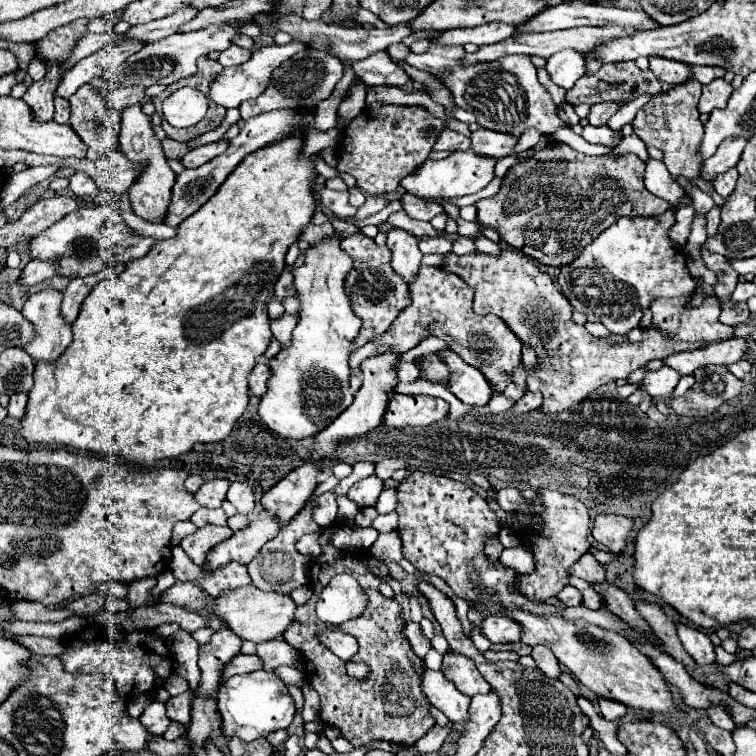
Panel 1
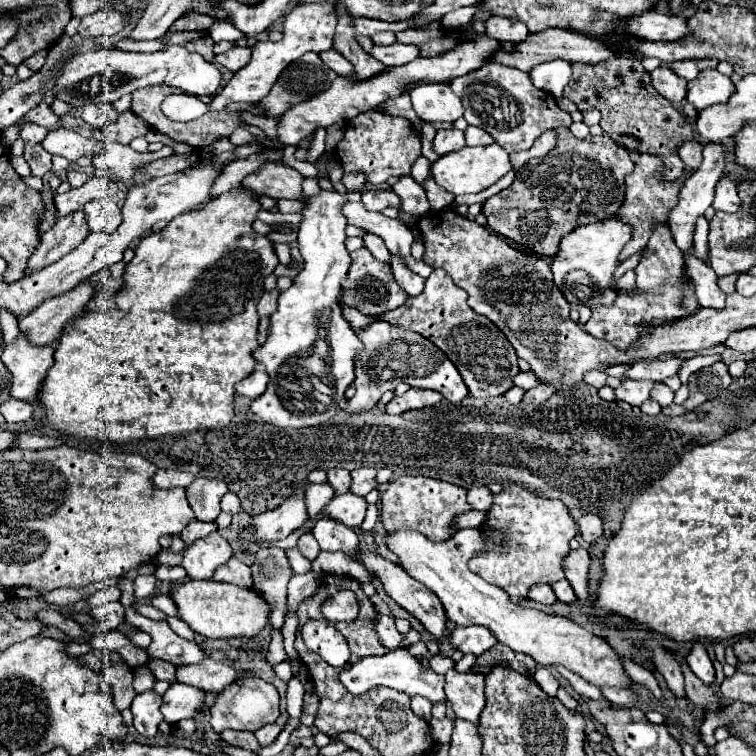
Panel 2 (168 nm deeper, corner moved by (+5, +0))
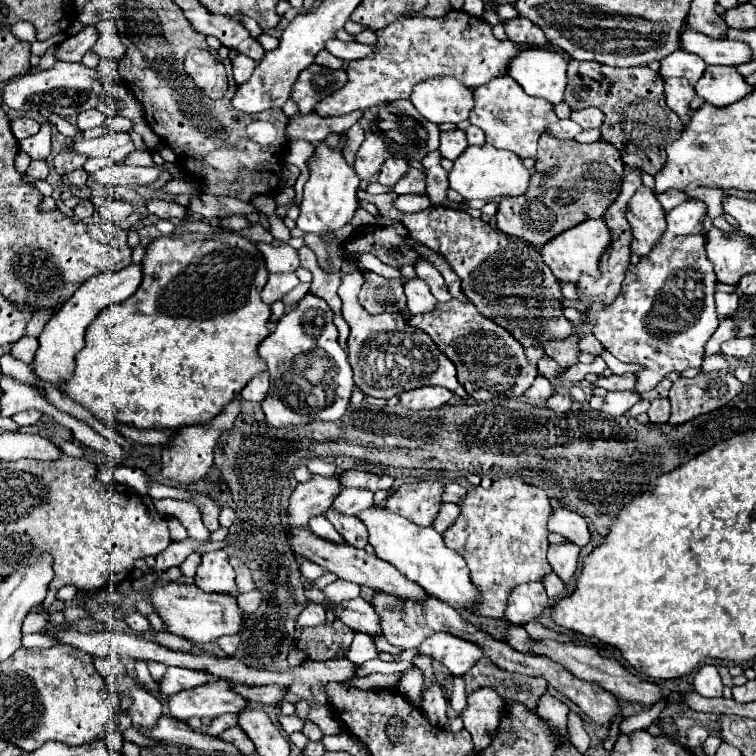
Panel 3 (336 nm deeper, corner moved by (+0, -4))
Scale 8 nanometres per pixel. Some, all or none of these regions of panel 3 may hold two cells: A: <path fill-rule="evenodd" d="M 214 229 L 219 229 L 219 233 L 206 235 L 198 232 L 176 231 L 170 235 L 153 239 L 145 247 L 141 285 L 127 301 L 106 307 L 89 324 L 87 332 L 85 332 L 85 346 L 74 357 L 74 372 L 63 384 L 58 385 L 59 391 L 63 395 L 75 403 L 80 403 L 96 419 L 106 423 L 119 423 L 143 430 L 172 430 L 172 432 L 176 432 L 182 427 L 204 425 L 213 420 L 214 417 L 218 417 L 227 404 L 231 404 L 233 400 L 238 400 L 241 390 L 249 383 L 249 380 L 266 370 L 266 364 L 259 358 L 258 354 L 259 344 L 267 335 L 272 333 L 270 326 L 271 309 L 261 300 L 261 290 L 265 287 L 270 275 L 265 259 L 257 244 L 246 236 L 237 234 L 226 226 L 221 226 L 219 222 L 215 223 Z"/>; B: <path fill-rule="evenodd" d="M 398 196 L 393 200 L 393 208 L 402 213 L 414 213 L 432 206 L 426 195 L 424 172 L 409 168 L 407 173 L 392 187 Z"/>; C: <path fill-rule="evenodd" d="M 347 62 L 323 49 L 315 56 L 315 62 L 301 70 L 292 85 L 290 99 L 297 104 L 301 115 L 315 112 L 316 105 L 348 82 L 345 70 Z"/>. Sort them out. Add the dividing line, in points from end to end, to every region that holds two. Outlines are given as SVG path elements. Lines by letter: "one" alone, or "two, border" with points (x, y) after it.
A: one
B: two, border (425, 194), (409, 193), (398, 196)
C: two, border (313, 62), (332, 69), (344, 68)

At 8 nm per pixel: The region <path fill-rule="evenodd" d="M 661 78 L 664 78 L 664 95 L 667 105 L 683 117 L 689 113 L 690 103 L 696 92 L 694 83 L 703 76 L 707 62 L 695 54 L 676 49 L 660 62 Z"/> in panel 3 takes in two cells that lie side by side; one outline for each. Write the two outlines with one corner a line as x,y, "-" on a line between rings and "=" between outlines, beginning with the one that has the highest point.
676,49
671,55
667,55
660,62
661,78
684,78
689,83
697,83
703,76
707,62
695,54
=
667,78
664,79
664,95
670,109
679,117
683,117
689,113
689,104
696,92
694,84
689,83
684,78

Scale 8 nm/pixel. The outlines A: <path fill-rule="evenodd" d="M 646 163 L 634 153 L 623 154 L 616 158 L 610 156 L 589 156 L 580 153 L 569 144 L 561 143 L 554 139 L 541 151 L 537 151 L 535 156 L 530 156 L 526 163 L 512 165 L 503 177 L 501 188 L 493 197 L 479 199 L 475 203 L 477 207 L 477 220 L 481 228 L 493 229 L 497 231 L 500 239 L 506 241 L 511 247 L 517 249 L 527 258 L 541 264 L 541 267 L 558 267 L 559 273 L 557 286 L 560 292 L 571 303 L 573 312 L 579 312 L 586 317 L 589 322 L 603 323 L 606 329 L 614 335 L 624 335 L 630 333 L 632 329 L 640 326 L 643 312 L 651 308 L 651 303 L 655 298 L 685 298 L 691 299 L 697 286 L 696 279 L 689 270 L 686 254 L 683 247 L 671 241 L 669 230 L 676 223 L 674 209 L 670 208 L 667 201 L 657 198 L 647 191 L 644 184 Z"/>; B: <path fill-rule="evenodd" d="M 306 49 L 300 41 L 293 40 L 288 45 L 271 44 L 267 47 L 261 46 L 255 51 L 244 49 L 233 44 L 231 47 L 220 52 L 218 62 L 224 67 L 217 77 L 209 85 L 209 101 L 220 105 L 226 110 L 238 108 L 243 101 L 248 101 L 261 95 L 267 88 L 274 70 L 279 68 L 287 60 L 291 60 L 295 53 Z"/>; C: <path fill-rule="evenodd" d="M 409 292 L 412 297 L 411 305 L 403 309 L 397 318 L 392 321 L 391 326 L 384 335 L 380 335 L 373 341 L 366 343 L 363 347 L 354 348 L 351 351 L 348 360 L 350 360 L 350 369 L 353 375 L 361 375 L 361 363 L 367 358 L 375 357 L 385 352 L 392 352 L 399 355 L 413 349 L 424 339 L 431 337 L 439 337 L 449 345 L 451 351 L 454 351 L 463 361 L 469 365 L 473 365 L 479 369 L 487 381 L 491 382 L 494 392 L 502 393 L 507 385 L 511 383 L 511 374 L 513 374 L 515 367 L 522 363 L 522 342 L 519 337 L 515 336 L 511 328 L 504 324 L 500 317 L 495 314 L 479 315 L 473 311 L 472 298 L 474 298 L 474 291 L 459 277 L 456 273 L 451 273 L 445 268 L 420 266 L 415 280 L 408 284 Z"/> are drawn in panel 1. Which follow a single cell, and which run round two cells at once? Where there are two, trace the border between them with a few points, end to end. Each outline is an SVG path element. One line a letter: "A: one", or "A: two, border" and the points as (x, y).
A: two, border (670, 209), (667, 208), (654, 216), (621, 216), (600, 232), (568, 264), (560, 268)
B: two, border (252, 51), (247, 60), (224, 68)
C: one

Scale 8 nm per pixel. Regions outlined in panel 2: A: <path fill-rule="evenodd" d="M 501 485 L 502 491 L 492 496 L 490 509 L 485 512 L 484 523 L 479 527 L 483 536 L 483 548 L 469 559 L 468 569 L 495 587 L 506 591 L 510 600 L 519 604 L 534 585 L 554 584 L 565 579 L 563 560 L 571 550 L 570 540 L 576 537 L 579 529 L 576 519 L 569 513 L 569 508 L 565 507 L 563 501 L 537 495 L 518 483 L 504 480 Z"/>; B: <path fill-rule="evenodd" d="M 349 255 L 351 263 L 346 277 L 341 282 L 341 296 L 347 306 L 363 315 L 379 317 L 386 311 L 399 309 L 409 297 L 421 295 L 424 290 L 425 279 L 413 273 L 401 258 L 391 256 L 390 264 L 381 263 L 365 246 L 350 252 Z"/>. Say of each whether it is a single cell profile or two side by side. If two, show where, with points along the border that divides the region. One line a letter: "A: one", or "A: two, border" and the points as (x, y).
A: one
B: two, border (390, 264), (390, 271), (395, 282), (409, 296)

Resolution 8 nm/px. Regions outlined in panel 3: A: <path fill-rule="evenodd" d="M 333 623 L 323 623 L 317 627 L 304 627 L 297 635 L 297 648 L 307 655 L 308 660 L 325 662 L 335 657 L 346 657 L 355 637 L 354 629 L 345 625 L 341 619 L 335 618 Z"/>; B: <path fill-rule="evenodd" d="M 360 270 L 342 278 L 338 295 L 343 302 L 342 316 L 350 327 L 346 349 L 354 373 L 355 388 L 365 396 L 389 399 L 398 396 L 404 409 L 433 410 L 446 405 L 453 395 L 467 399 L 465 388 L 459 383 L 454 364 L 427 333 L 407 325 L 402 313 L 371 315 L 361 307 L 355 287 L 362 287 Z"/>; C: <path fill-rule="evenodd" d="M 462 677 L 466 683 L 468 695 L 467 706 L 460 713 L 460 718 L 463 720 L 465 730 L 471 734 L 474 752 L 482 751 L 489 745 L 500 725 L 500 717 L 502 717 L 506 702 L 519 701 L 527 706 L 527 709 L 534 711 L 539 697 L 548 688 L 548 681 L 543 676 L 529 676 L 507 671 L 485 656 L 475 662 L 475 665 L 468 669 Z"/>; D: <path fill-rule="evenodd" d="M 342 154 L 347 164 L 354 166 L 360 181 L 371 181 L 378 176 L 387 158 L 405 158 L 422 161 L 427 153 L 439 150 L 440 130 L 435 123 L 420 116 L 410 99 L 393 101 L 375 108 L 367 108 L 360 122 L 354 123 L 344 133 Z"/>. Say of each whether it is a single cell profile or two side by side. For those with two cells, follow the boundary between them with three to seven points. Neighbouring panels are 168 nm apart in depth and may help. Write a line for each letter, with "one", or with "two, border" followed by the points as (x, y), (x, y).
A: one
B: two, border (453, 394), (447, 388), (440, 385), (426, 385), (424, 387), (412, 388), (397, 395)
C: two, border (468, 694), (475, 688), (489, 687), (506, 701)
D: two, border (360, 121), (364, 138), (356, 153), (354, 165)

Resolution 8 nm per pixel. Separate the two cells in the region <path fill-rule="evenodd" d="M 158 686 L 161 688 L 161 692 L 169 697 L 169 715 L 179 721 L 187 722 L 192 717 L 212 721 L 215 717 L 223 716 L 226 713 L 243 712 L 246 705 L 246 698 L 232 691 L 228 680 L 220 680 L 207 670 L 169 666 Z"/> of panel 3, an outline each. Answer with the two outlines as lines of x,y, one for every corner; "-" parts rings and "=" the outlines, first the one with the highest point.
169,666
162,680
158,683
164,695
174,695
179,691
193,689
199,685
220,681
207,670
187,669
185,667
=
228,680
199,685
168,697
169,715
184,722
192,717
212,721
226,713
243,712
246,705
246,698
232,691

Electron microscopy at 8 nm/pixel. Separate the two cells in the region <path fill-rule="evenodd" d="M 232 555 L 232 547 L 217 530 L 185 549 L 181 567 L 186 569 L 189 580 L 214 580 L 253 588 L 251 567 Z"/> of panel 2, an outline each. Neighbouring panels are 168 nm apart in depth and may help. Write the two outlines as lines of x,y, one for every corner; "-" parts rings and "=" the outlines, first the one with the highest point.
217,530
211,535
207,535
207,537
203,537
203,539
194,541
191,547
185,549
185,555
181,567
186,569
189,580
212,580
212,576
214,576
218,566
225,565
232,555
232,547
230,547
228,541
226,541
=
232,556
225,565
218,566
212,580
231,583
238,587
245,589
253,588
253,577
251,573
251,567
243,563
240,559

